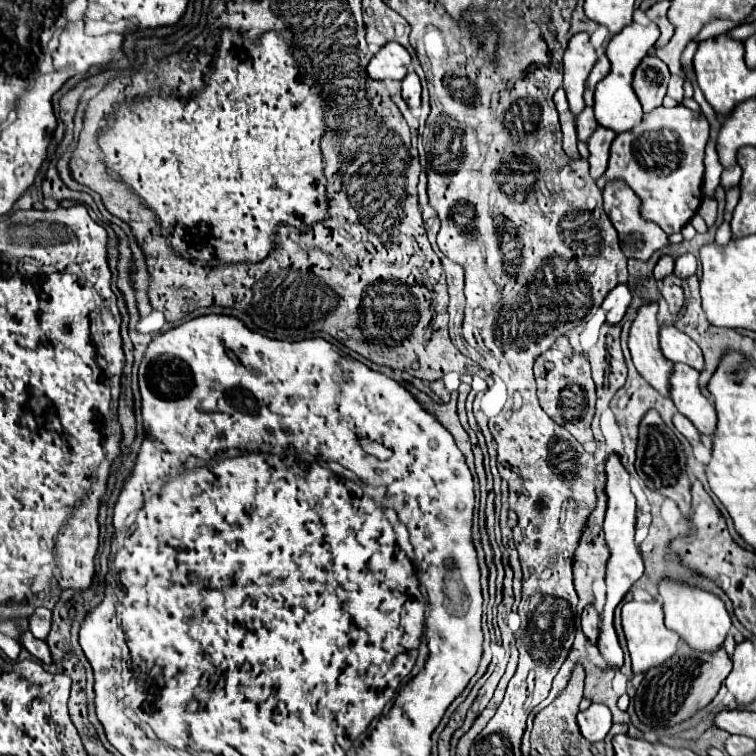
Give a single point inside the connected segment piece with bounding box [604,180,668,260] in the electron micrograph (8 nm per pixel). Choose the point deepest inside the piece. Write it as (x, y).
(639, 238)

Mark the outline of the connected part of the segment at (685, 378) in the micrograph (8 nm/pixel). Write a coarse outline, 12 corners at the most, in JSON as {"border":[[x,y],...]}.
{"border":[[674,364],[670,398],[678,412],[714,438],[714,402],[700,392],[698,370]]}

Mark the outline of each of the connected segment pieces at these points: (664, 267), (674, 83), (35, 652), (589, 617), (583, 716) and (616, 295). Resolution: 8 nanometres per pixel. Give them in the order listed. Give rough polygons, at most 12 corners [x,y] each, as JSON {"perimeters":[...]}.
{"perimeters":[[[660,256],[654,278],[662,280],[672,274],[674,258]],[[678,76],[670,78],[668,96],[682,104],[684,90]],[[30,632],[22,634],[22,644],[44,664],[52,664],[50,648]],[[596,606],[582,612],[582,630],[596,644],[598,620]],[[604,704],[578,712],[588,742],[602,742],[612,726]],[[618,284],[602,302],[606,320],[618,324],[632,302],[628,284]]]}

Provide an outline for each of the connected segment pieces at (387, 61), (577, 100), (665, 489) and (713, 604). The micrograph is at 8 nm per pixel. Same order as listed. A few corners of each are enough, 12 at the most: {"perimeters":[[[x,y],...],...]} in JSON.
{"perimeters":[[[388,42],[368,64],[374,80],[404,80],[410,54]],[[578,32],[564,52],[570,112],[582,112],[584,82],[596,64],[590,36]],[[654,410],[642,416],[634,466],[650,490],[690,514],[686,456]],[[662,582],[666,628],[716,652],[732,622],[718,596]]]}

